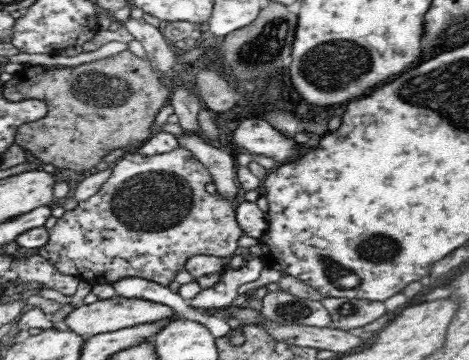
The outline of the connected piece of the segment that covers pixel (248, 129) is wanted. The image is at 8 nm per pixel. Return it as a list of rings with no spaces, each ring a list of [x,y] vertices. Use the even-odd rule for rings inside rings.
[[[252,115],[239,122],[231,133],[229,144],[240,146],[245,152],[257,156],[274,158],[277,164],[294,162],[306,152],[304,144],[283,135],[279,129],[259,115]]]

